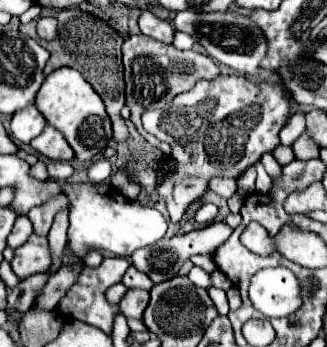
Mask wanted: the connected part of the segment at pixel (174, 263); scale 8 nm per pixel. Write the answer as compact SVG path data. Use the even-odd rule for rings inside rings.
M213 223L205 229L199 229L199 231L191 231L191 233L183 233L183 235L175 235L171 239L163 237L161 241L157 241L155 245L149 245L149 247L143 247L143 249L137 249L133 255L131 255L131 263L141 271L145 273L153 283L161 283L161 281L169 281L177 275L179 267L191 259L193 255L213 255L217 251L219 245L223 245L229 235L233 233L233 229L227 225L227 223Z

